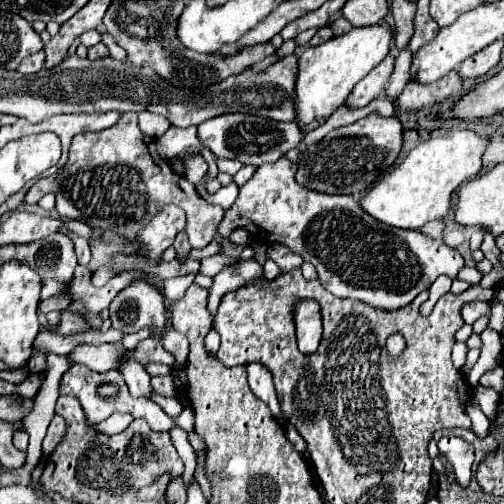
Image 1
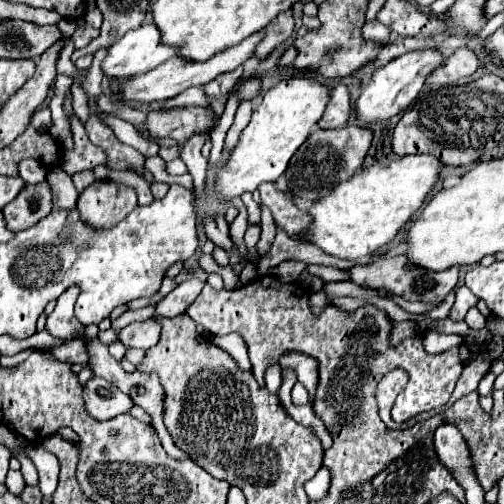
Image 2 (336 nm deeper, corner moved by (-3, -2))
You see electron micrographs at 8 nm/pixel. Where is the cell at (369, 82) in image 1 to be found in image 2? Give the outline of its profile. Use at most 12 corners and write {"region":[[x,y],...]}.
{"region":[[340,83],[332,89],[320,129],[346,127],[350,93]]}

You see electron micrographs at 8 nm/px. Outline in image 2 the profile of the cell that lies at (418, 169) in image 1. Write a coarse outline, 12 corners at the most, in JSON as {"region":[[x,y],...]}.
{"region":[[432,155],[376,163],[308,209],[308,241],[366,263],[438,181]]}

